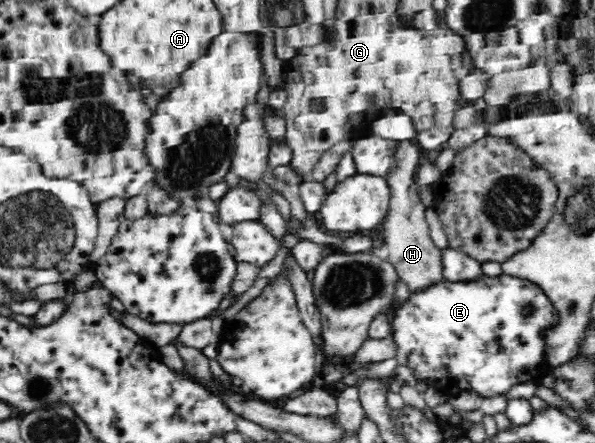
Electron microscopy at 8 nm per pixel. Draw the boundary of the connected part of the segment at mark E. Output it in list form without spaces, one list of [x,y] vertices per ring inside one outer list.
[[[502,273],[500,276],[482,275],[471,281],[430,283],[411,291],[405,301],[397,302],[390,314],[391,334],[396,344],[396,362],[412,370],[417,382],[440,388],[442,392],[478,392],[481,398],[502,396],[518,384],[534,382],[550,371],[547,364],[547,338],[560,325],[560,313],[554,301],[538,283],[530,279]]]

